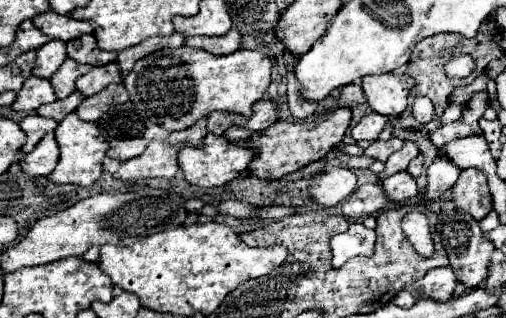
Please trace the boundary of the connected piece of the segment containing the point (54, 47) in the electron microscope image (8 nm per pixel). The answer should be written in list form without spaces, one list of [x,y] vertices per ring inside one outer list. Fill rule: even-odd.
[[[51,40],[43,44],[37,50],[37,60],[33,68],[33,76],[37,78],[51,78],[53,72],[65,62],[67,52],[65,52],[65,42],[61,40]]]

